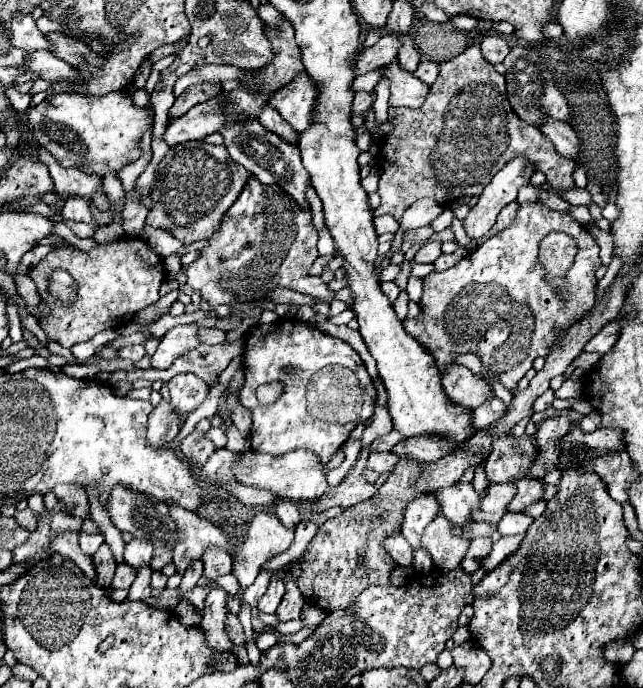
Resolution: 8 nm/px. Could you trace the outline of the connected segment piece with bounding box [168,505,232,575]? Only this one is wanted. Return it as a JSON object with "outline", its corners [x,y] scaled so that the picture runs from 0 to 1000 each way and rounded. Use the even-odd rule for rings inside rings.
{"outline":[[[261,734],[264,737],[264,749],[277,763],[277,772],[283,775],[283,781],[277,783],[274,795],[271,795],[271,821],[274,830],[280,836],[286,836],[289,824],[299,815],[311,815],[317,801],[327,792],[345,795],[351,801],[361,798],[361,789],[355,783],[355,778],[336,766],[330,757],[320,757],[317,751],[311,751],[302,743],[289,743],[289,740],[277,740],[277,734]]]}

